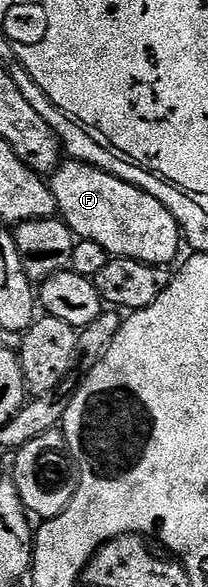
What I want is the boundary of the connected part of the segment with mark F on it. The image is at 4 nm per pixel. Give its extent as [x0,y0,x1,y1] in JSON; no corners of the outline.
[49,158,181,266]

